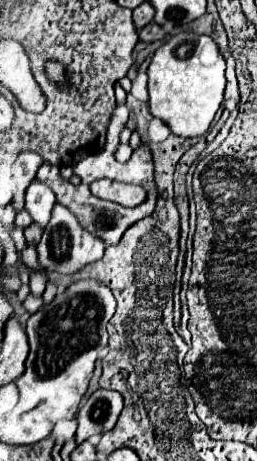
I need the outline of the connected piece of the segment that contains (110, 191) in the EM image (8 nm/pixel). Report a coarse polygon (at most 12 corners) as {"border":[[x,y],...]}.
{"border":[[94,181],[92,195],[120,205],[140,205],[146,191],[116,181]]}

